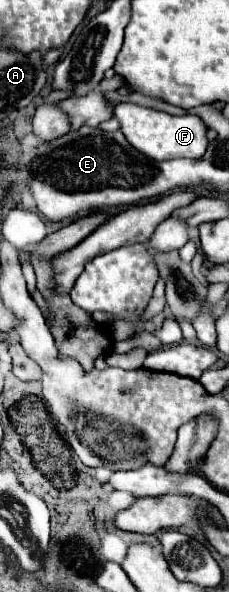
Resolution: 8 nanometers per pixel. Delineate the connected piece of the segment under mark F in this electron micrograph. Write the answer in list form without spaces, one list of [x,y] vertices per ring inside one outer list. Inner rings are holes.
[[[118,104],[114,116],[120,120],[120,130],[140,150],[144,156],[152,160],[172,160],[172,158],[200,158],[206,152],[208,126],[200,116],[170,116],[166,112],[158,112],[152,108],[144,108],[138,104]]]

